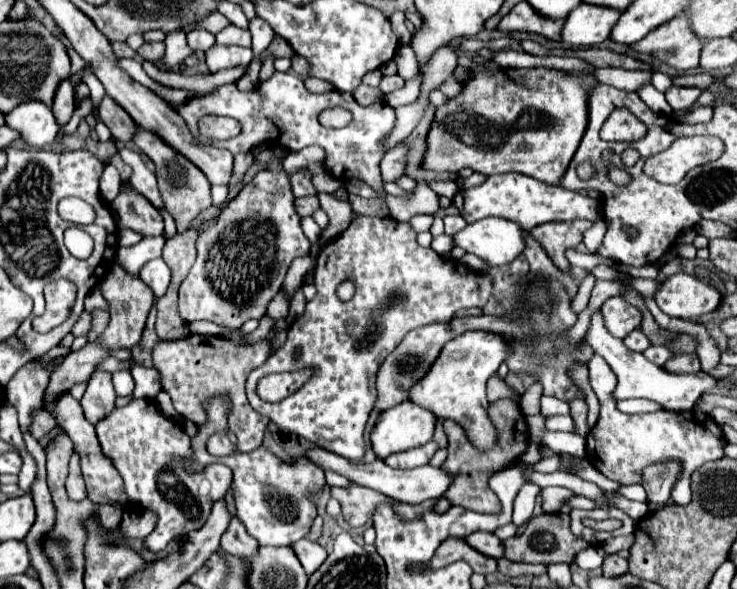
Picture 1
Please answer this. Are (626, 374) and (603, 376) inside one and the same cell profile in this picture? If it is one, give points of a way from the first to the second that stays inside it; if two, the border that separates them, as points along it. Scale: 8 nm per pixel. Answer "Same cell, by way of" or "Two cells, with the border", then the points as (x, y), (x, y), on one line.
Two cells, with the border (595, 353), (602, 355), (603, 359), (607, 360), (607, 363), (609, 363), (611, 369), (615, 372), (616, 387), (614, 396), (618, 400)

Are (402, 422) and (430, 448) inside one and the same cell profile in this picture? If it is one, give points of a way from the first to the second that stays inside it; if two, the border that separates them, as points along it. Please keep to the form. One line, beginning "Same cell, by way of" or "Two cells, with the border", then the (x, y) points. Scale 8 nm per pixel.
Two cells, with the border (385, 460), (389, 455), (415, 449), (415, 447), (426, 445), (432, 440)

